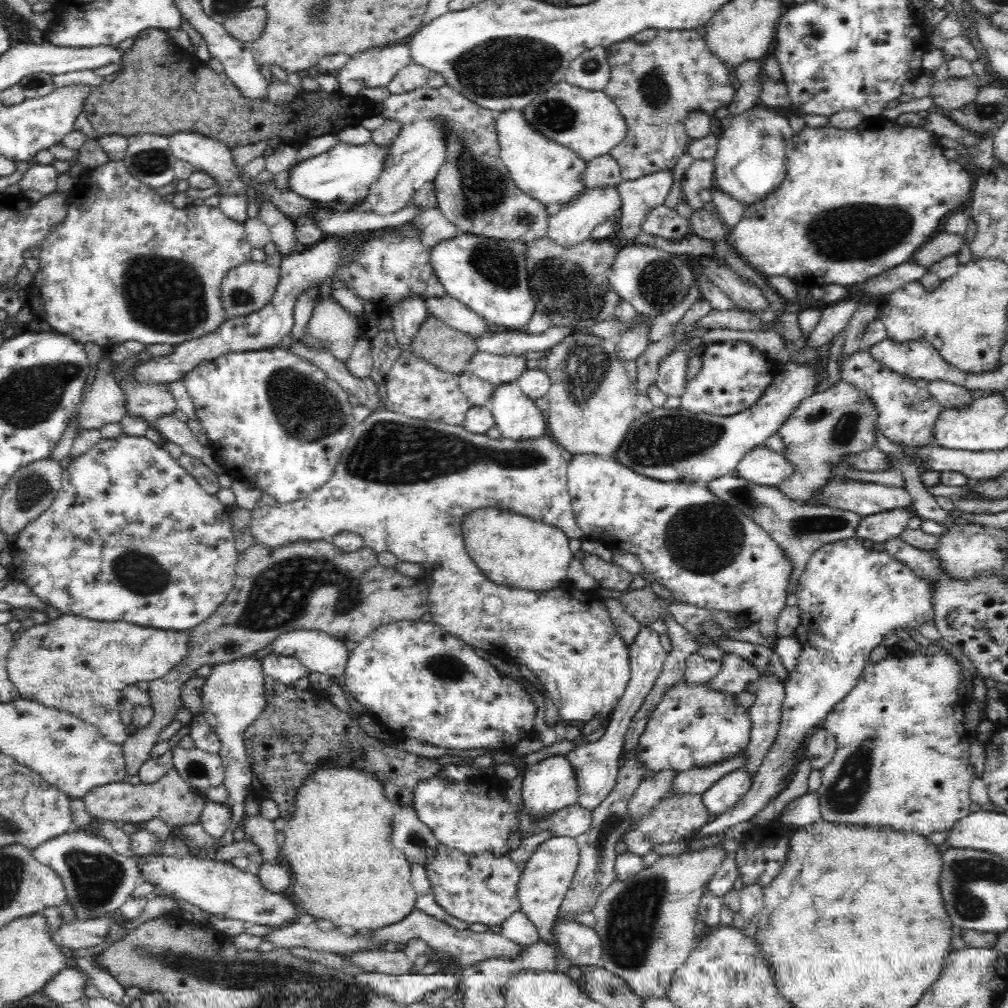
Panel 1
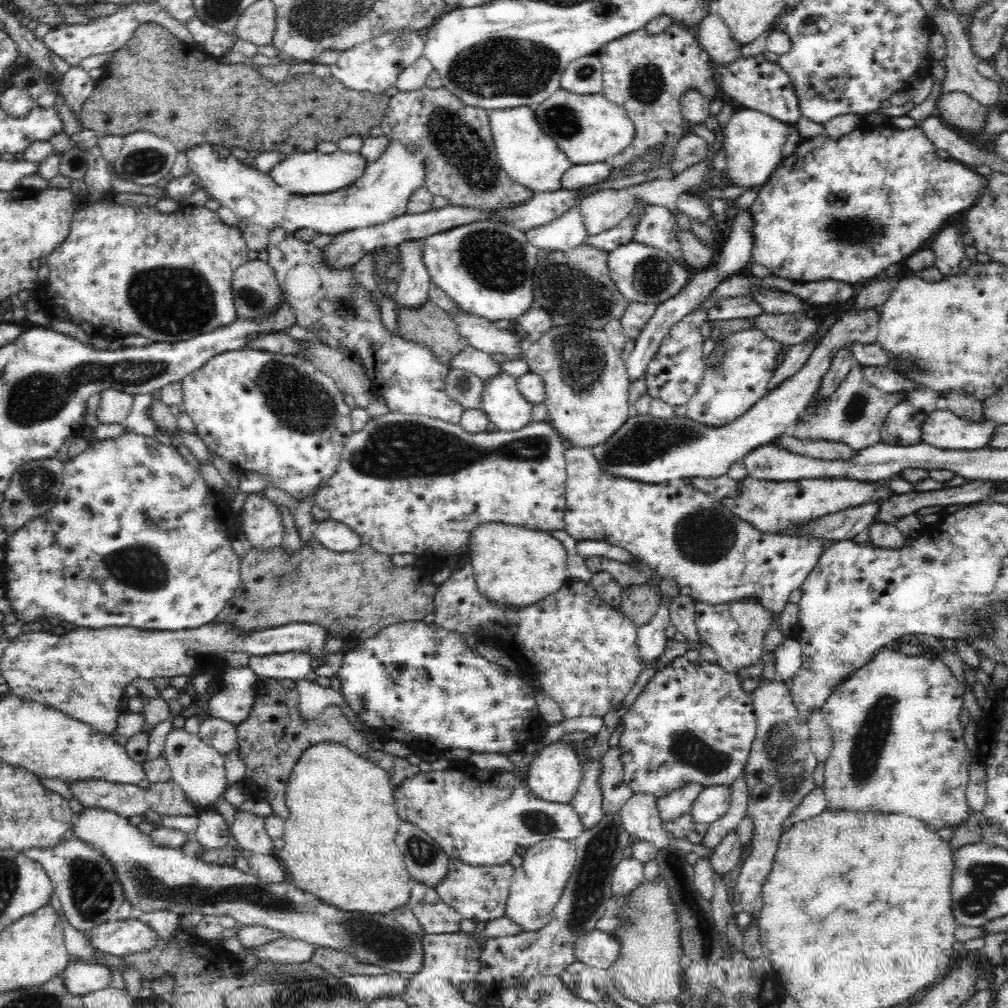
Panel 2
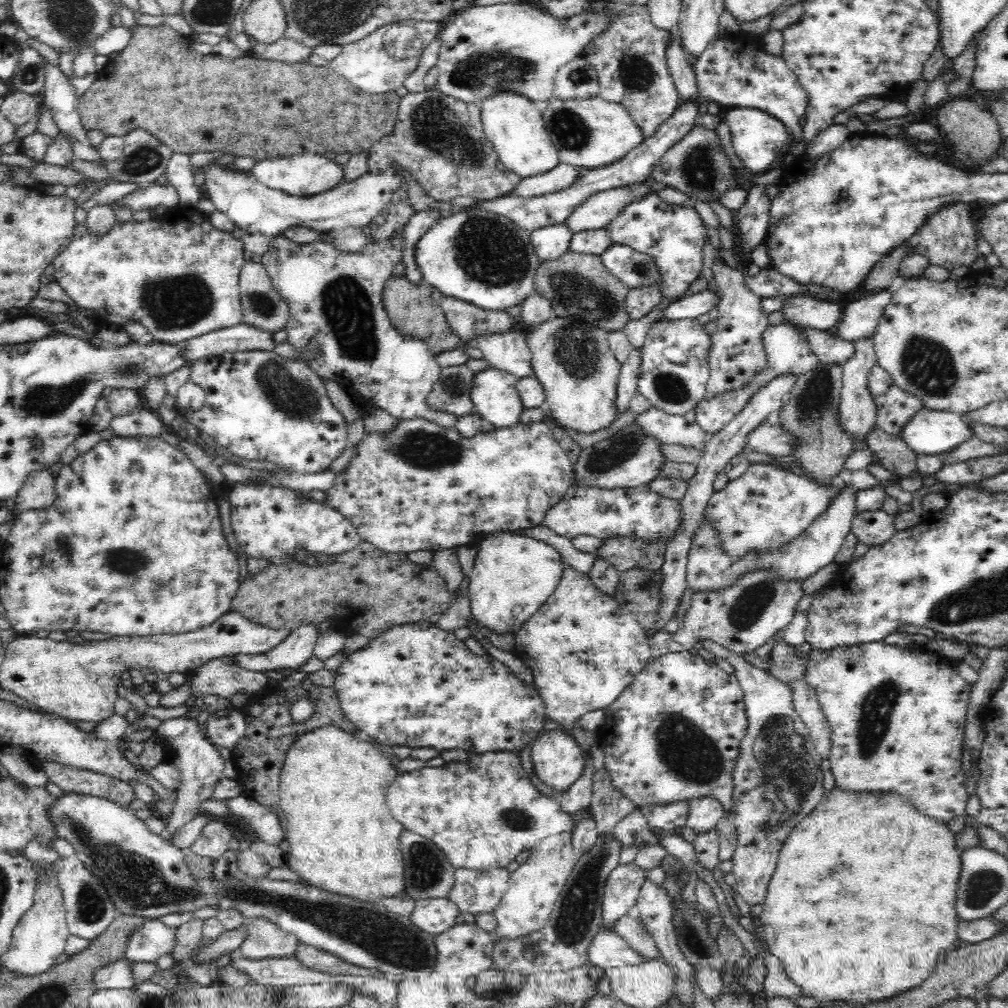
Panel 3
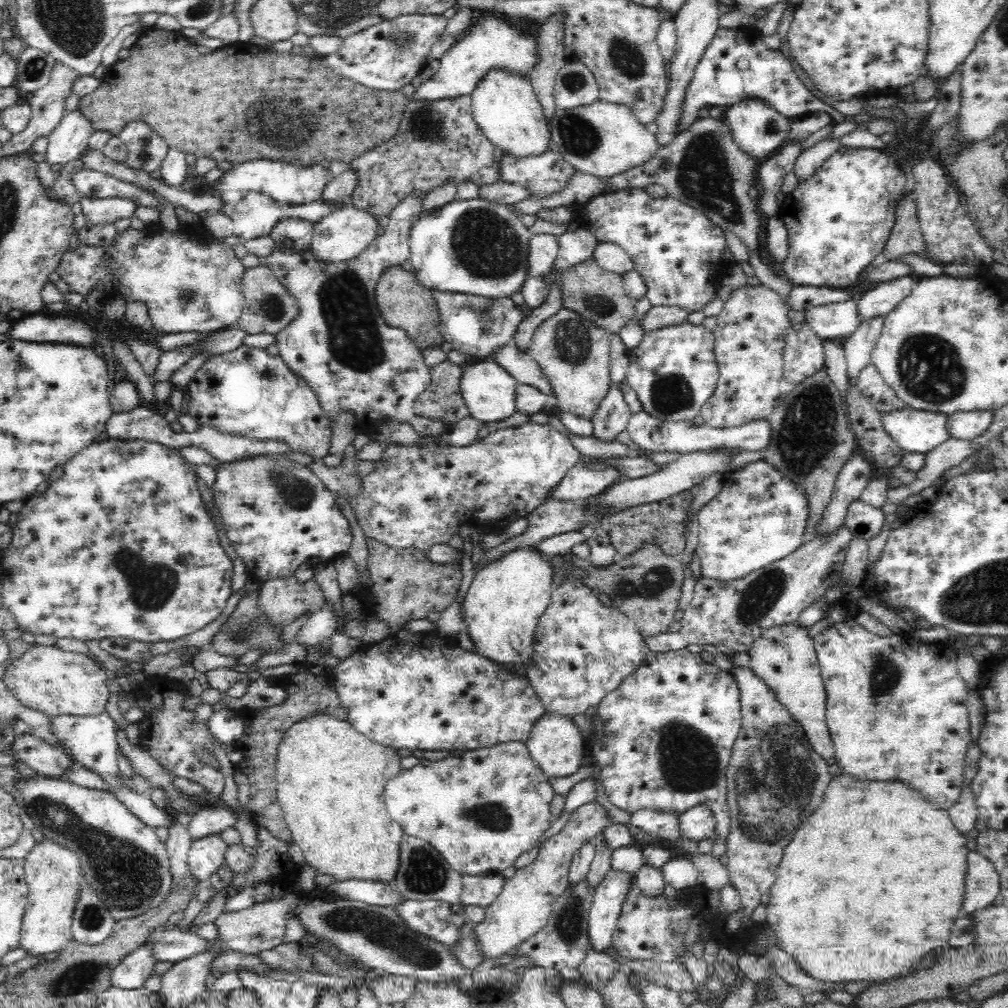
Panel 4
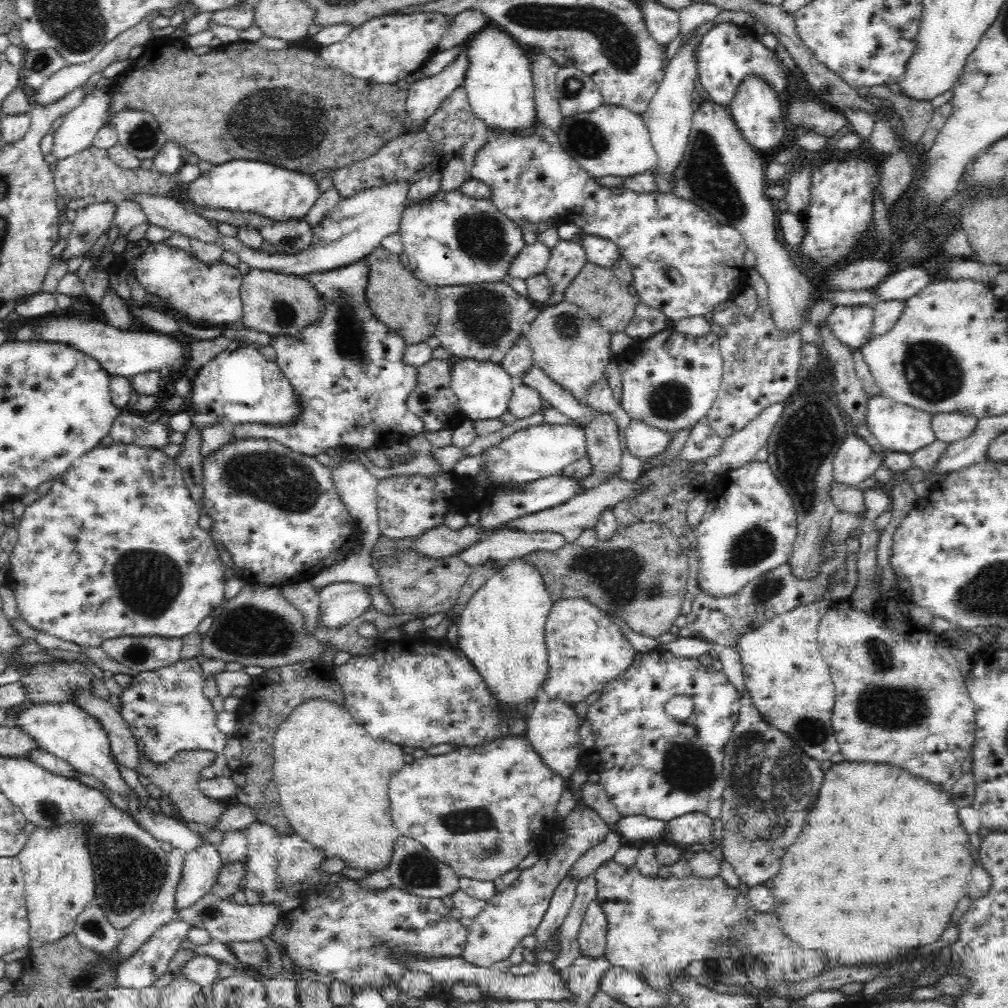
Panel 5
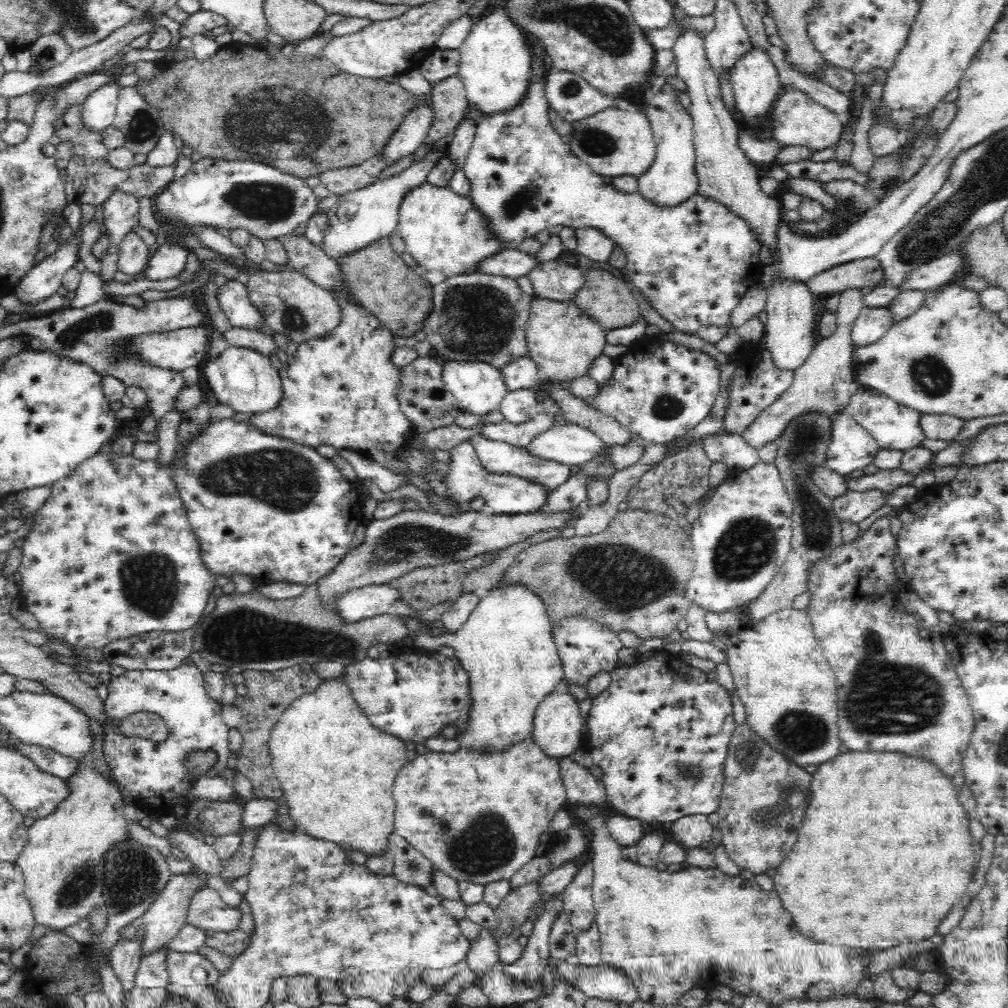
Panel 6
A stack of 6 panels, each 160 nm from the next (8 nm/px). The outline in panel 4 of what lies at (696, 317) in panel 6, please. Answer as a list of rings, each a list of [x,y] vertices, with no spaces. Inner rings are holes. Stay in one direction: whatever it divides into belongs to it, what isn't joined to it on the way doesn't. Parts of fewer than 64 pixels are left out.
[[[552,146],[546,148],[538,156],[516,156],[515,154],[502,152],[502,159],[499,164],[500,169],[496,169],[498,171],[496,180],[524,187],[528,191],[526,199],[543,199],[546,196],[564,190],[564,187],[572,180],[572,176],[576,172],[574,167],[564,160],[564,156],[558,153]],[[642,188],[609,191],[582,202],[575,218],[599,242],[616,243],[628,253],[632,268],[645,282],[644,296],[651,306],[682,307],[688,314],[703,311],[732,274],[733,264],[724,257],[724,230],[703,212],[670,196],[654,198]]]

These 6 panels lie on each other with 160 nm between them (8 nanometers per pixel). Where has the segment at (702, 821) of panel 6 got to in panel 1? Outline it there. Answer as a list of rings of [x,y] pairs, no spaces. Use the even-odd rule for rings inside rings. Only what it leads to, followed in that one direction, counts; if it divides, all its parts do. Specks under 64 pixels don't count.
[[[736,769],[716,780],[701,794],[708,814],[714,816],[728,812],[750,790],[750,777],[746,771]]]

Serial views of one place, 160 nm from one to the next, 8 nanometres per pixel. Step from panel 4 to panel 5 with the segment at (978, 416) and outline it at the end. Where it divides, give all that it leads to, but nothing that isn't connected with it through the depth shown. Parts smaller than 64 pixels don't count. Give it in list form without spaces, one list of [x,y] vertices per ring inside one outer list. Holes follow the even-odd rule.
[[[957,412],[932,414],[930,421],[935,440],[946,444],[971,436],[977,426],[977,418]]]

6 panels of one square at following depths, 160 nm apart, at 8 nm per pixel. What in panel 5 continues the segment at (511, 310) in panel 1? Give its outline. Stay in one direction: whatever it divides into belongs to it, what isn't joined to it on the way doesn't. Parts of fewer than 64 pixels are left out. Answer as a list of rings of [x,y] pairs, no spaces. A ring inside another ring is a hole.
[[[440,189],[434,196],[428,196],[420,202],[406,206],[401,216],[399,233],[403,240],[404,252],[409,258],[408,268],[413,271],[418,280],[433,288],[507,279],[506,272],[510,260],[524,248],[522,228],[500,213],[490,199],[472,198],[458,189]]]

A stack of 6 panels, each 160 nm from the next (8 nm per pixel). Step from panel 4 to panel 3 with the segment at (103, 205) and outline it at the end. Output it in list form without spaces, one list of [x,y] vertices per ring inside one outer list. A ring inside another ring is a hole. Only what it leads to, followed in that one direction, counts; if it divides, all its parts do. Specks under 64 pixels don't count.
[[[152,182],[124,195],[108,207],[114,212],[118,209],[130,209],[130,211],[136,212],[137,210],[154,208],[158,204],[168,206],[170,209],[178,206],[178,193],[172,185],[156,185]]]

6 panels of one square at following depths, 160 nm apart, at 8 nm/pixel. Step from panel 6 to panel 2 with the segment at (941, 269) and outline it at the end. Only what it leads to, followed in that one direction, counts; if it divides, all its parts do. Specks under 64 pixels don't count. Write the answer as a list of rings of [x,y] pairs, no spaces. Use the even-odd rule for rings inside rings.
[[[878,308],[850,309],[841,312],[821,338],[819,345],[815,346],[801,372],[782,383],[778,390],[758,400],[748,412],[728,426],[707,428],[704,424],[693,422],[689,417],[664,420],[652,414],[632,414],[605,442],[590,448],[592,455],[598,461],[602,473],[640,481],[642,484],[660,484],[696,476],[704,478],[724,476],[730,464],[734,464],[740,458],[743,459],[750,450],[776,441],[786,428],[807,410],[820,388],[820,380],[828,371],[832,356],[842,347],[852,342],[862,344],[876,342],[879,316]]]

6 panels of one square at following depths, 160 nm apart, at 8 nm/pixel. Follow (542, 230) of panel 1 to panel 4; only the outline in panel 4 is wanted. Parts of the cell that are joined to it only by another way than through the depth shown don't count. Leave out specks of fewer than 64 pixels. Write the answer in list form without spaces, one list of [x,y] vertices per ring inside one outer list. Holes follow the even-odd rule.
[[[470,95],[429,103],[410,100],[404,111],[398,132],[393,138],[374,147],[366,154],[356,157],[349,163],[349,169],[356,173],[356,186],[354,186],[350,201],[356,208],[371,212],[386,221],[390,212],[398,206],[398,202],[404,200],[412,192],[424,196],[446,180],[455,180],[458,183],[468,177],[478,185],[495,182],[498,178],[496,169],[500,169],[501,159],[502,151],[488,140],[488,137],[473,119]]]

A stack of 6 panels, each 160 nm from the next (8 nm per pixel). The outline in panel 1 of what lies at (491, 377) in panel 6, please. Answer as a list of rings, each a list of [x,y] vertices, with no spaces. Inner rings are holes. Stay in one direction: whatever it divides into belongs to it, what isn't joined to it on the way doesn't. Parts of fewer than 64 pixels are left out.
[[[517,381],[496,385],[490,402],[501,438],[527,440],[548,432],[546,415],[536,407],[534,400],[521,392]]]

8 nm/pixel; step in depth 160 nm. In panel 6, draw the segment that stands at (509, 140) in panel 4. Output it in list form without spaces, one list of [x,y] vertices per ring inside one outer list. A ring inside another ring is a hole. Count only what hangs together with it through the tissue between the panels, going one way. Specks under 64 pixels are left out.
[[[502,7],[471,26],[468,36],[460,45],[458,52],[461,64],[457,75],[461,78],[465,95],[484,115],[504,112],[514,108],[520,98],[528,92],[530,84],[530,48],[526,44],[526,35],[508,19]]]

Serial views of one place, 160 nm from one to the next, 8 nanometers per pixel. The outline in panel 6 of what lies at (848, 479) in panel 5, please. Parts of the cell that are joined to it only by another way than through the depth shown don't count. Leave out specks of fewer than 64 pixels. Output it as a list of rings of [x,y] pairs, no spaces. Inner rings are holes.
[[[846,409],[838,410],[838,416],[831,417],[831,442],[824,462],[830,470],[842,476],[868,466],[879,450],[876,440],[856,423]]]

